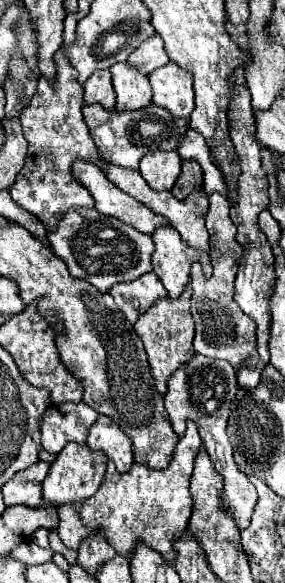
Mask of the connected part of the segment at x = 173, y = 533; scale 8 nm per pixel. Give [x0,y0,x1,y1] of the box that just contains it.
[56,422,202,564]

